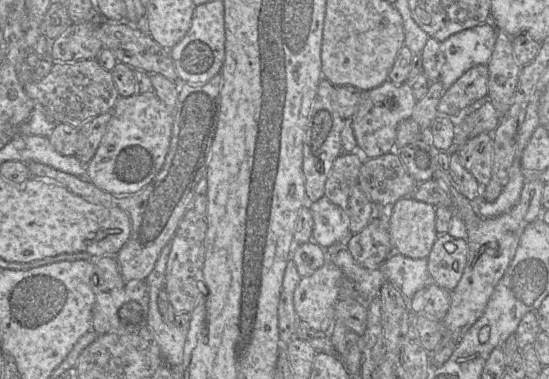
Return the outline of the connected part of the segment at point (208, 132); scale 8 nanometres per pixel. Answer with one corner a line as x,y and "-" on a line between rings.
220,72
204,84
180,84
171,139
164,164
154,179
138,193
114,195
98,188
87,178
81,178
39,162
26,163
30,177
64,186
73,194
91,203
117,207
129,215
130,237
116,254
126,282
147,278
162,249
172,240
181,219
190,208
197,183
202,178
206,178
210,150
220,115
221,88

